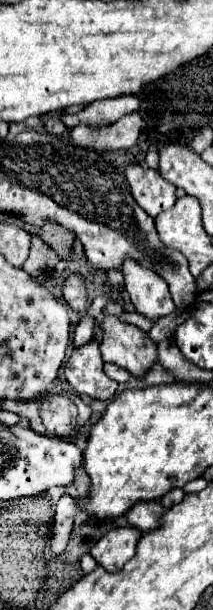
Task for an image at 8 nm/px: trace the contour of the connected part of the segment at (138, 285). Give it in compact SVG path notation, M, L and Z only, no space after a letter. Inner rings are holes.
M124 261L122 273L124 287L136 313L144 315L150 321L158 321L176 309L168 293L168 285L162 277L142 265L136 265L136 261Z

